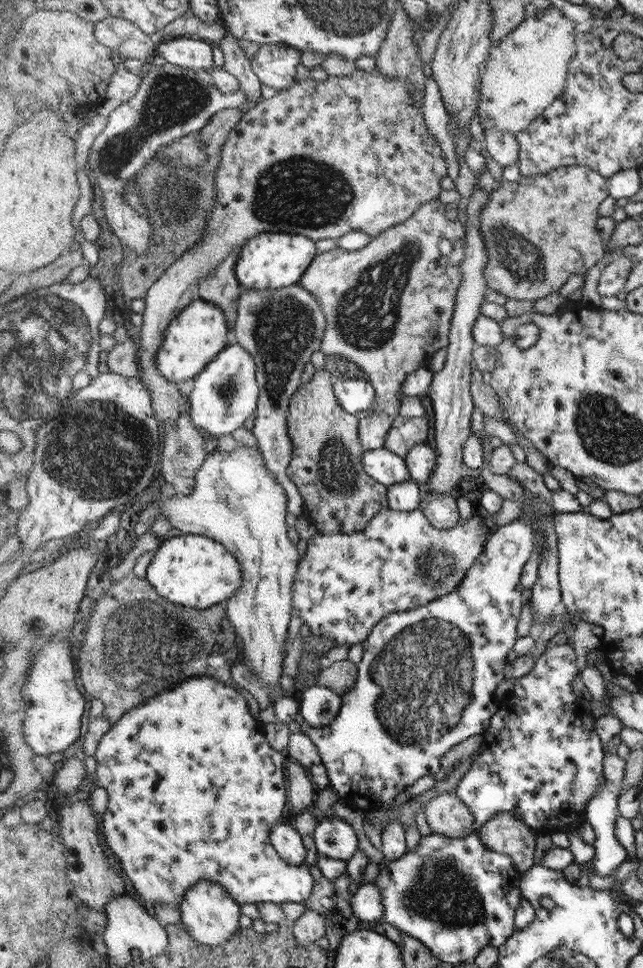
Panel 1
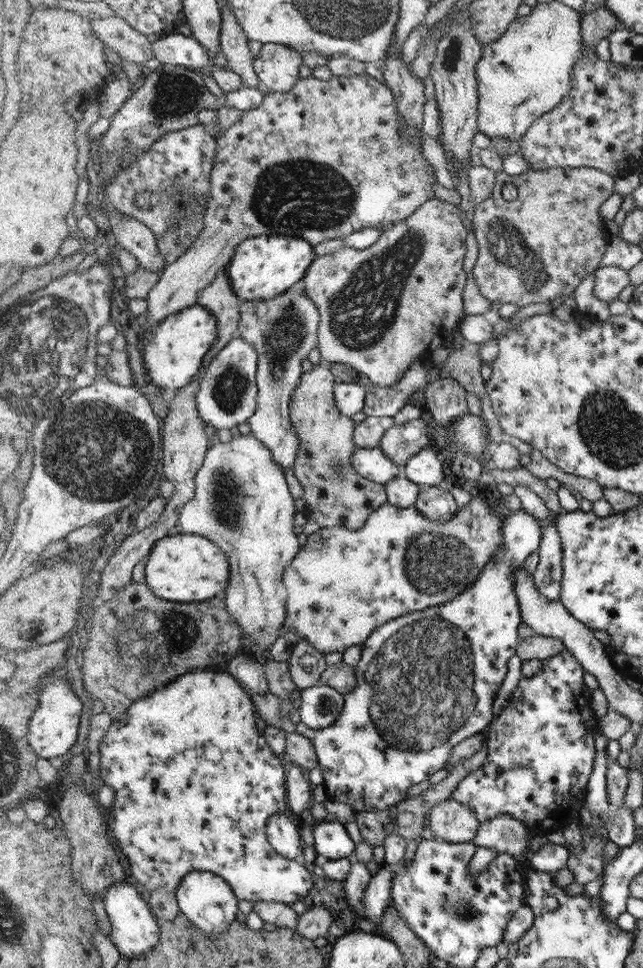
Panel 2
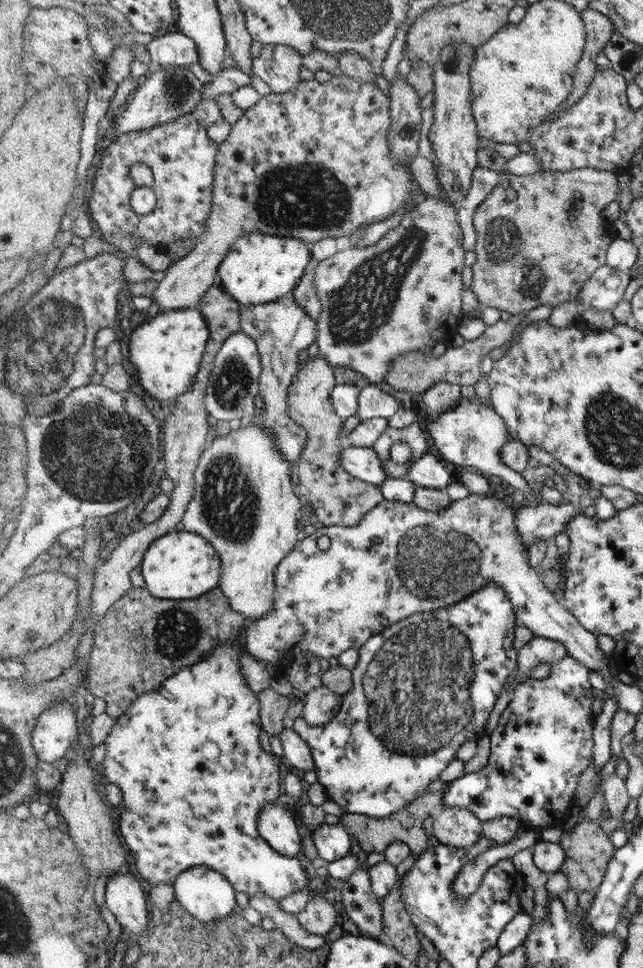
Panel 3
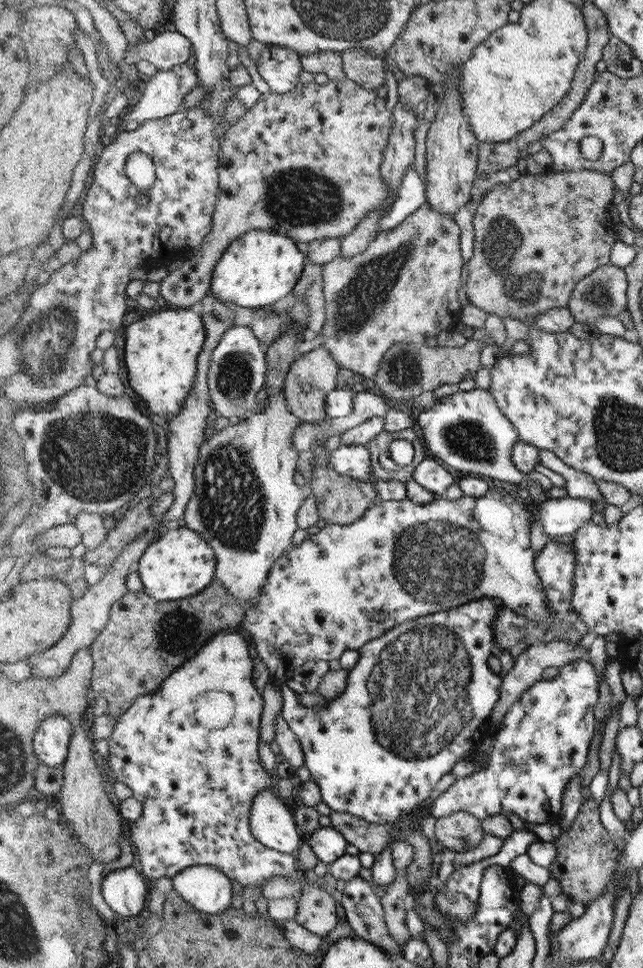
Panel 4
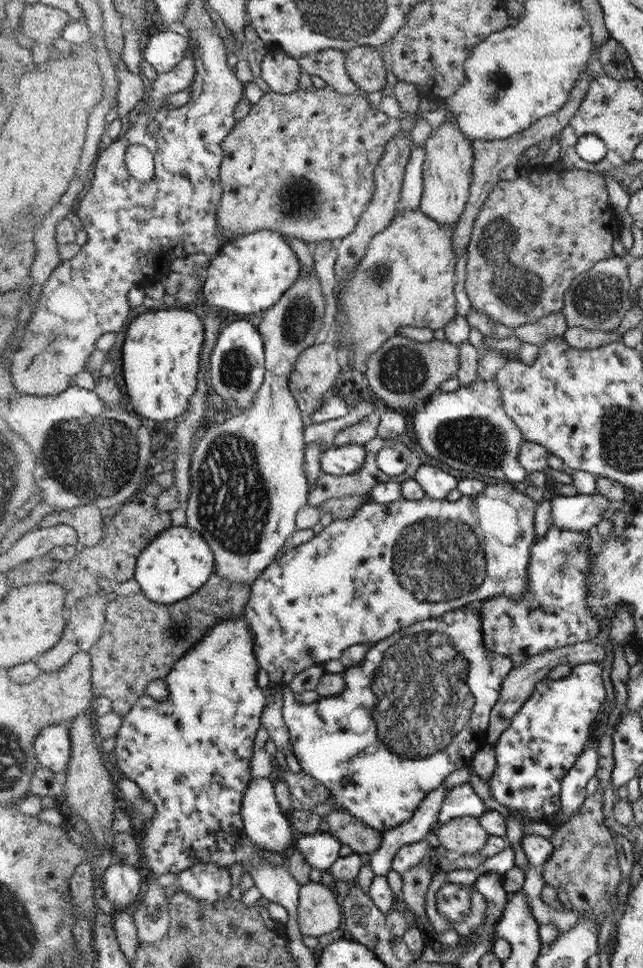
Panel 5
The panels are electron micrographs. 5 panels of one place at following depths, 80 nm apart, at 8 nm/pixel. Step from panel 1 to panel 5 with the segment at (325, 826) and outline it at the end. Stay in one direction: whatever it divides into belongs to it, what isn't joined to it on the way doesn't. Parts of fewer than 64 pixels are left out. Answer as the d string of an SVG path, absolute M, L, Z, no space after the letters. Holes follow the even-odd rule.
M316 832L314 834L299 834L297 846L294 850L303 852L303 857L312 868L327 871L338 860L342 842L329 832Z

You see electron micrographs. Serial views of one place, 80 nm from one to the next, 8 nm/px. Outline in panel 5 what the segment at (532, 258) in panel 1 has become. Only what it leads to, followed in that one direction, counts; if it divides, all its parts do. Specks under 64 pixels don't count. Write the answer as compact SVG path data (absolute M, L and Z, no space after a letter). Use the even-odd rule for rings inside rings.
M568 170L566 172L546 171L532 172L528 176L520 176L515 180L500 178L496 186L489 192L487 199L481 206L476 220L474 221L473 231L468 246L468 258L466 263L465 291L473 308L485 314L495 322L499 322L508 328L516 328L530 322L538 322L541 318L548 316L552 312L561 312L563 309L564 296L571 286L571 282L579 274L588 272L600 261L612 258L612 240L614 240L614 230L618 226L616 214L610 208L608 202L608 192L604 188L604 176L592 171Z

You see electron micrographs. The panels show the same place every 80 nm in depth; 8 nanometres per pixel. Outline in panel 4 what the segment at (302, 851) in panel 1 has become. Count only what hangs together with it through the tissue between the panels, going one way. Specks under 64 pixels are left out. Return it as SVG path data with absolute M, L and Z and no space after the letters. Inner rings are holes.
M264 789L252 801L250 823L251 833L280 853L292 854L300 844L295 820L286 806L274 796L272 790Z

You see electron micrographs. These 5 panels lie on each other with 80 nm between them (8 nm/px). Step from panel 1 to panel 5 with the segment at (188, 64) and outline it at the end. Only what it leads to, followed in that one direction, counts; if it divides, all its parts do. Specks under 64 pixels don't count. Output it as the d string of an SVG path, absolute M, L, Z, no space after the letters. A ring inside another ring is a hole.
M164 32L151 37L145 49L145 60L159 73L174 70L190 52L191 40L178 32Z

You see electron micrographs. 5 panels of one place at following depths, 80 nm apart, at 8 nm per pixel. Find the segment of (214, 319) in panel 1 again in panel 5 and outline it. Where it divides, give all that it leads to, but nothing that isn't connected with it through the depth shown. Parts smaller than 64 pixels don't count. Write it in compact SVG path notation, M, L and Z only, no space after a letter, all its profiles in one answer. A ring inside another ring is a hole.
M178 307L176 309L159 308L157 311L151 311L140 315L137 319L129 324L126 341L119 352L121 380L123 385L125 385L127 388L127 393L131 397L131 406L134 408L134 411L143 416L145 420L150 418L153 422L157 421L159 426L160 422L164 422L164 424L166 424L168 420L174 420L174 418L184 416L190 410L191 400L198 392L200 382L199 376L201 375L200 372L203 369L203 352L207 341L207 324L204 320L204 317L200 316L198 312L200 311L189 311L188 309L183 310L182 308Z

